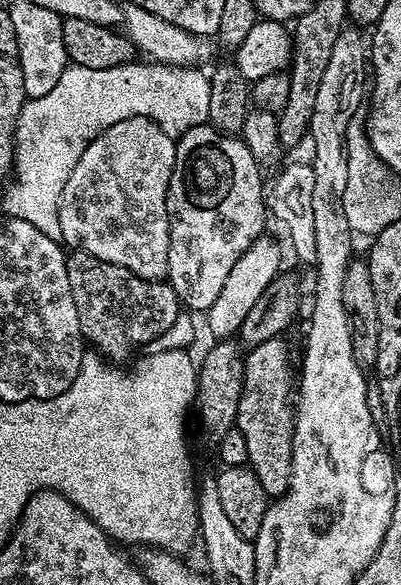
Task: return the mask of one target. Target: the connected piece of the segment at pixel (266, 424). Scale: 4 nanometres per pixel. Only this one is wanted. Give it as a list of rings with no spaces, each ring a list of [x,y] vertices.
[[[280,336],[272,337],[263,343],[252,346],[245,353],[245,390],[242,391],[239,399],[235,426],[243,435],[244,442],[247,443],[248,468],[253,470],[259,483],[263,483],[263,491],[273,499],[280,497],[289,488],[295,416],[295,409],[291,404],[291,393],[289,397],[289,349],[281,340]]]

